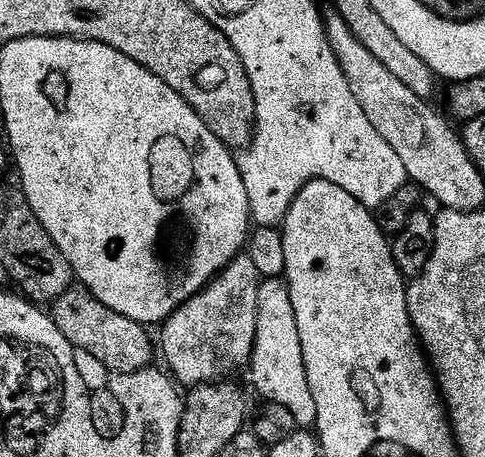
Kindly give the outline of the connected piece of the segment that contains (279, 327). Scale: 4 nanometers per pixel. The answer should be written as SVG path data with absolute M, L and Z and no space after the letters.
M263 279L259 283L256 340L250 357L249 374L262 400L280 404L280 408L288 408L288 412L292 412L299 427L310 428L315 425L316 399L312 397L312 387L308 384L308 372L304 368L304 348L300 348L300 328L296 328L296 308L292 308L290 289L283 279Z

